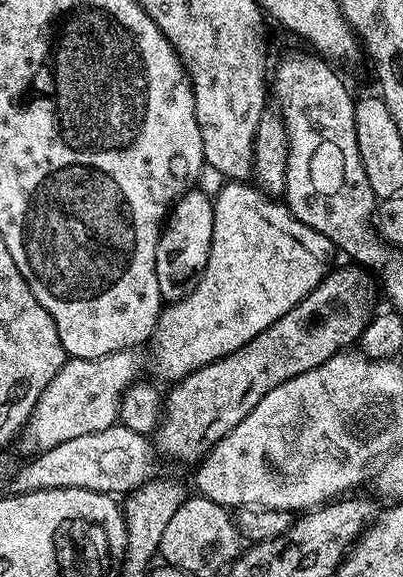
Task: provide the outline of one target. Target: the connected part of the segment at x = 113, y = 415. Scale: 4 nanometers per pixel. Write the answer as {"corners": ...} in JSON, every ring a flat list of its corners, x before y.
{"corners":[[136,349,111,352,98,358,69,358,55,372,55,380,43,388,35,408,19,435,21,450,25,456,36,456,42,450,55,448,63,440,75,440,75,436,87,436,91,432,103,432,118,421,121,397,130,385,138,381,143,362,137,359]]}

